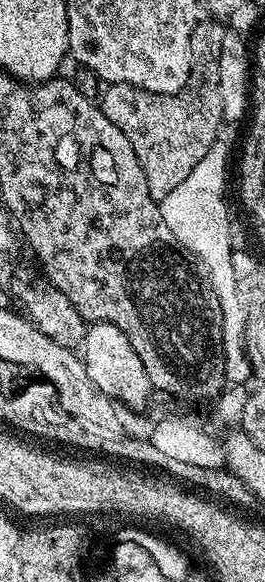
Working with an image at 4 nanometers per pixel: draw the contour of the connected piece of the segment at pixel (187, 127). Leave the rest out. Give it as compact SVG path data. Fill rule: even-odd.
M213 17L202 18L191 33L191 73L187 85L174 95L156 95L147 89L139 89L126 83L110 83L100 92L99 106L102 113L131 141L131 149L135 149L135 157L139 157L139 165L143 165L143 177L147 177L147 189L151 189L151 197L158 201L167 197L171 189L179 189L183 181L207 157L207 149L219 138L217 131L223 124L223 101L219 97L219 53L223 49L223 37L227 30L224 22Z

